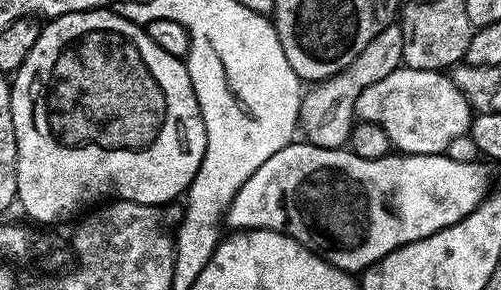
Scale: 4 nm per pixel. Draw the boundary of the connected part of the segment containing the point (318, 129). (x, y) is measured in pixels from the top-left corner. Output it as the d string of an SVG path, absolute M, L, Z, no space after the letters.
M394 23L379 31L363 51L343 71L339 71L334 77L328 77L325 81L316 82L313 89L301 98L301 116L299 118L299 129L304 140L311 145L327 147L328 149L340 149L349 140L349 131L355 124L355 103L359 95L371 83L379 83L391 71L402 68L403 62L403 31L400 24Z

